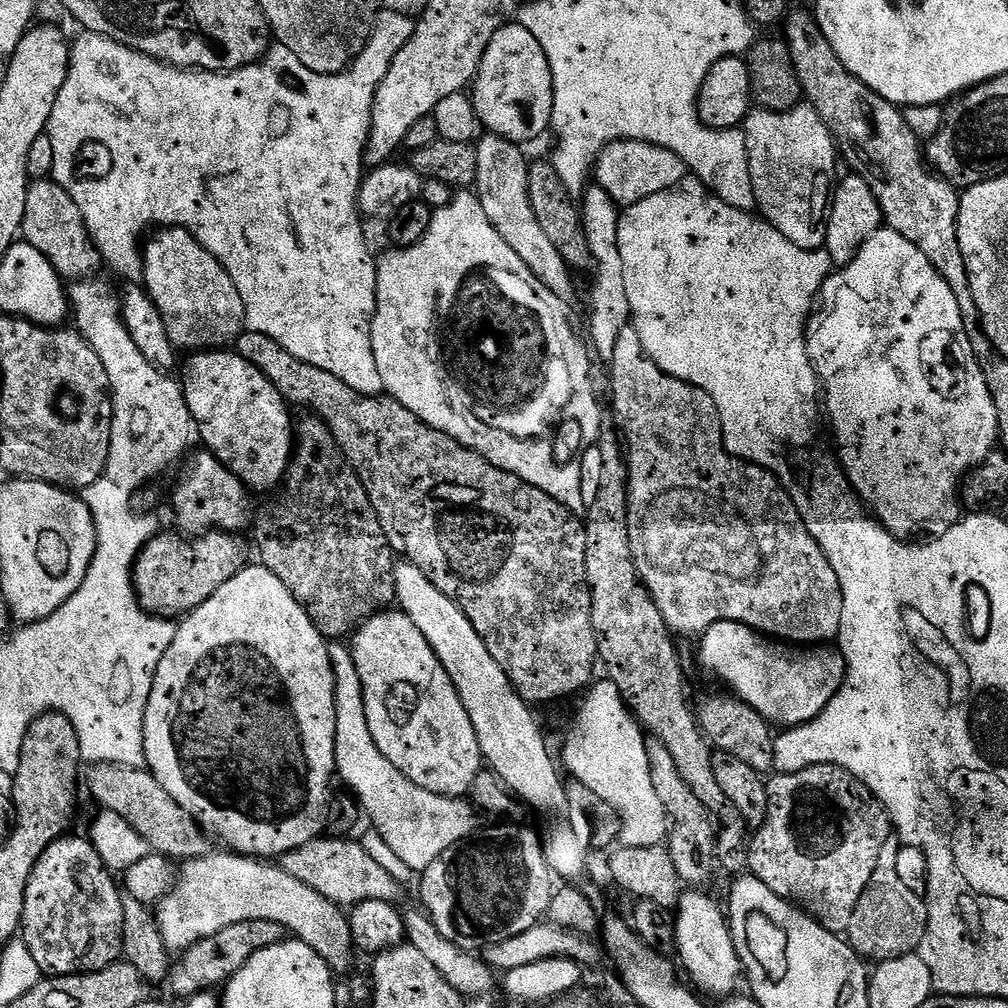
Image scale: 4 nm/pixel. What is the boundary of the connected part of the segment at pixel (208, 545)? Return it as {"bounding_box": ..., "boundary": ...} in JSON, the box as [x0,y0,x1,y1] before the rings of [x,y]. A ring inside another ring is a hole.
{"bounding_box":[132,530,250,618],"boundary":[[[213,530],[185,538],[179,531],[171,531],[153,535],[151,542],[141,550],[132,568],[132,582],[144,611],[153,616],[180,618],[202,606],[202,602],[222,590],[234,574],[249,567],[250,544],[243,540],[243,535],[234,532]]]}

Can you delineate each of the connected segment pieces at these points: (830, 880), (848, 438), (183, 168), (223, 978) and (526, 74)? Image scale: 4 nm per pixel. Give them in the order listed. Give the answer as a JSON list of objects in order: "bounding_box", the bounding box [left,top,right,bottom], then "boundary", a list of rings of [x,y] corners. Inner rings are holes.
[{"bounding_box":[746,764,894,933],"boundary":[[[815,764],[801,772],[773,775],[768,785],[768,813],[764,825],[755,829],[752,849],[747,849],[746,864],[751,875],[757,876],[774,894],[808,913],[826,930],[847,933],[850,914],[862,898],[862,890],[870,882],[878,866],[884,845],[889,843],[894,825],[884,805],[854,774],[833,764]]]},{"bounding_box":[806,226,1000,537],"boundary":[[[882,226],[856,251],[856,257],[850,263],[833,271],[832,275],[825,280],[820,288],[818,300],[819,303],[824,303],[824,308],[817,307],[806,325],[806,355],[811,359],[813,371],[820,379],[827,417],[829,414],[832,418],[832,426],[836,434],[834,448],[837,448],[835,451],[838,453],[840,467],[844,469],[844,475],[852,485],[852,491],[871,509],[875,519],[893,536],[907,537],[904,535],[919,520],[932,520],[947,506],[948,499],[955,492],[957,495],[964,477],[973,468],[978,467],[998,444],[1000,431],[998,414],[994,410],[994,398],[990,398],[986,378],[970,346],[962,310],[958,310],[958,298],[954,298],[954,290],[946,286],[946,282],[934,270],[926,254],[922,254],[922,250],[914,246],[914,242],[906,242],[902,234],[898,234],[890,227]]]},{"bounding_box":[46,7,416,396],"boundary":[[[381,7],[364,50],[336,76],[323,76],[306,70],[306,66],[302,66],[302,62],[298,62],[298,58],[294,58],[294,54],[290,54],[286,46],[277,43],[273,43],[267,55],[257,63],[247,64],[233,72],[205,72],[165,66],[159,60],[122,46],[110,38],[84,32],[77,40],[71,41],[72,61],[68,64],[68,77],[48,119],[46,134],[50,142],[54,142],[51,179],[60,184],[62,190],[70,194],[70,198],[74,198],[74,206],[82,210],[82,218],[86,222],[92,243],[100,252],[101,261],[107,267],[109,264],[118,275],[141,275],[140,232],[146,231],[151,224],[185,228],[222,264],[226,273],[230,274],[242,296],[242,302],[245,303],[246,324],[251,331],[274,338],[278,346],[294,354],[294,358],[334,374],[334,378],[346,382],[350,390],[358,390],[358,394],[363,396],[379,396],[384,392],[384,387],[382,374],[378,374],[378,362],[374,362],[372,345],[372,319],[376,313],[377,257],[372,256],[372,248],[364,237],[365,221],[358,207],[358,197],[360,182],[366,175],[364,150],[368,146],[368,127],[372,121],[372,107],[378,94],[378,86],[382,86],[382,78],[386,78],[390,62],[394,62],[394,54],[398,54],[398,50],[402,50],[402,46],[410,42],[410,34],[414,34],[415,29],[416,20],[413,17]],[[284,76],[293,76],[300,85],[295,88],[294,85],[287,84]]]},{"bounding_box":[167,920,286,998],"boundary":[[[251,920],[250,922],[234,922],[234,926],[226,926],[226,930],[218,930],[218,934],[214,934],[190,946],[187,950],[179,953],[180,960],[171,965],[167,987],[172,987],[172,992],[181,998],[189,998],[198,995],[199,992],[219,989],[221,986],[227,985],[232,979],[232,975],[238,970],[242,970],[242,966],[246,966],[246,962],[254,954],[258,954],[258,950],[266,950],[270,946],[280,943],[285,939],[286,929],[283,924],[278,922],[270,922],[269,920]]]},{"bounding_box":[470,22,554,146],"boundary":[[[508,22],[499,28],[494,38],[490,38],[486,54],[482,54],[470,95],[481,125],[493,136],[528,146],[544,131],[547,133],[552,123],[554,90],[550,62],[546,62],[538,38],[534,38],[534,34],[519,22]]]}]

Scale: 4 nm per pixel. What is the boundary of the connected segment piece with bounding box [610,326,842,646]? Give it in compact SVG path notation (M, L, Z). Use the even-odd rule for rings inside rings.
M631 326L624 328L622 334L618 334L610 371L612 371L612 408L616 411L615 419L622 425L622 436L626 441L630 550L634 554L634 566L638 570L640 580L648 586L648 593L652 595L652 600L658 606L669 629L673 633L681 632L684 636L690 636L694 632L702 634L707 628L723 620L733 620L769 638L787 642L792 646L820 646L825 642L835 641L840 635L842 626L842 586L838 582L838 574L834 574L834 566L830 566L826 554L822 554L818 542L810 534L810 530L806 530L806 522L802 522L802 514L798 514L790 494L780 485L778 477L759 464L749 464L747 460L739 460L737 456L730 455L724 449L724 427L720 421L718 406L714 406L714 398L710 398L710 394L706 394L704 388L667 376L660 371L660 367L646 354L638 338L638 330Z

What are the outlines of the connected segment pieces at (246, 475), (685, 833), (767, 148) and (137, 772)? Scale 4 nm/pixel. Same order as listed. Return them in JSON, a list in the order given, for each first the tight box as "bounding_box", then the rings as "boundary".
[{"bounding_box":[182,350,294,493],"boundary":[[[234,350],[193,351],[184,364],[182,387],[186,406],[196,424],[196,432],[204,439],[203,447],[232,469],[232,473],[249,490],[257,488],[260,492],[271,493],[281,487],[284,476],[288,473],[288,464],[294,451],[294,419],[288,411],[290,405],[282,394],[246,358]]]},{"bounding_box":[644,739,718,886],"boundary":[[[649,739],[644,749],[650,766],[650,782],[654,786],[654,794],[658,794],[658,802],[662,802],[670,821],[670,835],[666,847],[674,862],[674,870],[678,870],[685,885],[704,886],[712,876],[712,859],[716,856],[718,828],[714,817],[706,806],[702,806],[702,802],[698,802],[694,790],[686,786],[674,758],[670,758],[670,750],[666,750],[662,741]]]},{"bounding_box":[742,102,838,252],"boundary":[[[807,102],[785,112],[753,110],[742,125],[746,138],[746,150],[750,158],[750,182],[754,182],[754,198],[759,215],[773,224],[794,246],[815,252],[823,249],[828,229],[828,209],[832,203],[838,149],[826,122]]]},{"bounding_box":[86,764,214,862],"boundary":[[[92,764],[86,772],[86,788],[94,799],[100,803],[99,807],[106,811],[113,811],[124,818],[142,836],[157,856],[164,856],[173,862],[196,860],[199,856],[209,856],[214,850],[214,840],[209,833],[201,828],[200,823],[162,786],[148,771],[147,767],[131,768],[121,764]]]}]

